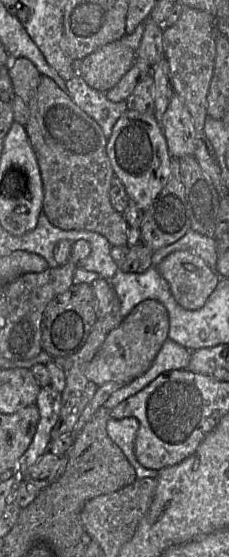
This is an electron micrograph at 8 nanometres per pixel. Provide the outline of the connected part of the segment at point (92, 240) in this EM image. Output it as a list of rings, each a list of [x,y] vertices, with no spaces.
[[[62,230],[69,233],[85,232],[83,239],[91,245],[91,253],[85,261],[77,265],[86,271],[96,272],[99,276],[107,281],[115,275],[118,270],[118,264],[111,257],[111,244],[99,233],[85,230]]]

